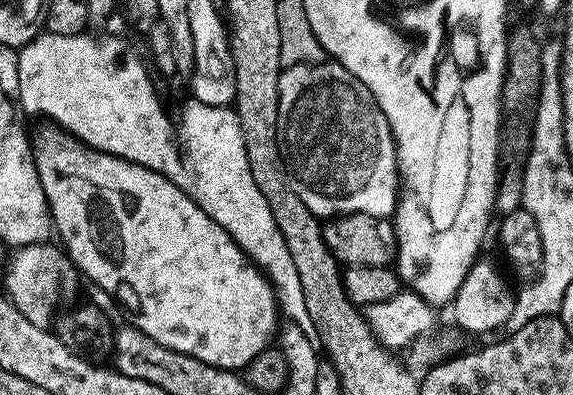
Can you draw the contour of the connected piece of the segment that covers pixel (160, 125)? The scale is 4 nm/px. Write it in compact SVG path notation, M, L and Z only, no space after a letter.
M42 30L29 45L18 51L19 98L16 103L19 107L29 116L46 116L49 119L46 121L70 132L76 140L82 140L96 152L106 152L127 162L135 162L175 182L175 186L182 188L211 219L219 222L219 226L231 234L240 248L247 250L249 259L268 276L270 284L283 297L284 307L285 304L289 308L303 305L299 270L295 270L295 262L291 262L291 250L287 250L287 242L283 242L283 234L279 226L275 226L275 218L271 218L271 206L267 206L267 198L263 198L263 194L259 194L259 186L255 186L236 111L229 106L207 106L190 99L189 105L181 112L181 136L189 147L189 160L184 160L181 148L177 145L177 136L173 133L173 124L165 113L165 104L144 62L137 57L136 50L117 36L87 35L84 31L55 34Z

